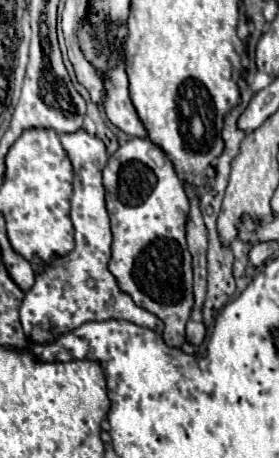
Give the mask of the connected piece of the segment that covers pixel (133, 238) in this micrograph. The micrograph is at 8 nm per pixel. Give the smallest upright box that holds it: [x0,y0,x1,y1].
[104,137,194,347]

